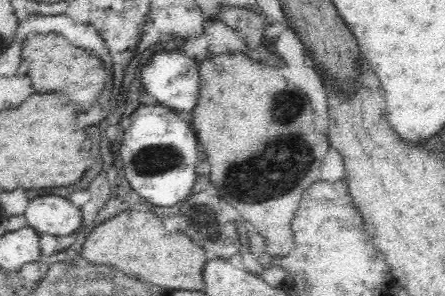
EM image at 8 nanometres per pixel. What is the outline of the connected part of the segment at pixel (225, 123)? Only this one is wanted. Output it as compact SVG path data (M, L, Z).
M225 51L225 53L211 53L207 55L200 63L199 74L200 89L198 92L197 104L192 110L192 122L191 126L196 130L197 138L199 139L198 149L203 159L208 161L210 165L209 179L213 183L213 187L217 190L217 195L222 201L227 201L229 205L235 208L239 212L239 218L243 222L249 222L253 228L257 230L257 233L264 238L265 252L271 256L287 255L293 245L295 245L294 235L292 232L293 217L297 213L299 201L301 201L303 192L316 181L319 181L319 167L323 163L323 158L327 154L330 147L327 138L319 131L315 125L314 116L310 107L310 99L307 95L300 91L293 83L287 81L283 76L283 70L280 65L271 65L268 62L262 62L254 60L249 57L247 53L242 51Z

